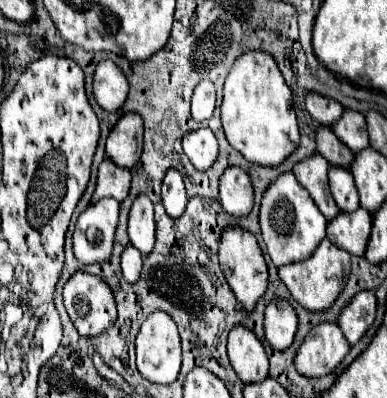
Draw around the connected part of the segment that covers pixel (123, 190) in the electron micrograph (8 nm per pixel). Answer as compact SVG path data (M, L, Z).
M104 158L98 170L98 182L92 196L92 204L98 204L106 196L122 202L128 196L128 188L130 188L130 170L120 168L112 160Z

